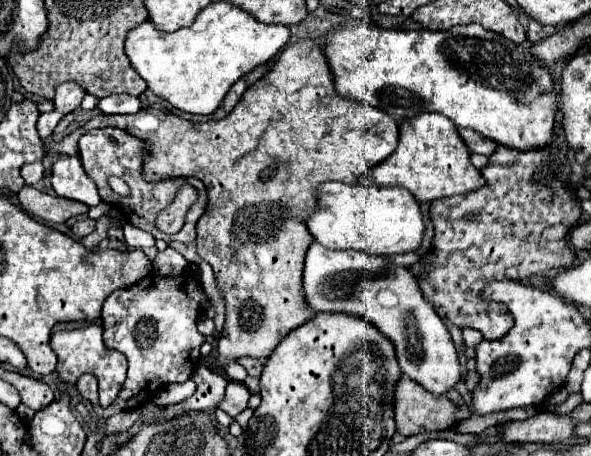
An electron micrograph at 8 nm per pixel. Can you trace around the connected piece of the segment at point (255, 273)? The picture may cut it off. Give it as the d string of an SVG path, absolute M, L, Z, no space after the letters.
M300 39L288 45L266 77L258 85L254 83L232 113L220 121L190 123L162 105L152 105L136 115L96 115L62 141L44 145L46 155L78 155L78 139L84 133L94 127L120 127L146 141L144 175L148 181L194 175L202 179L208 189L208 217L202 217L196 225L196 247L198 255L212 265L226 301L224 333L216 343L216 355L212 355L218 369L240 357L268 357L272 347L290 331L318 313L306 305L302 289L304 257L314 241L306 229L306 219L316 211L318 187L326 181L356 183L362 173L382 163L398 145L398 123L390 115L374 117L372 107L344 99L334 91L334 75L322 45L322 39Z

